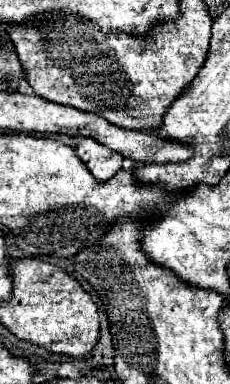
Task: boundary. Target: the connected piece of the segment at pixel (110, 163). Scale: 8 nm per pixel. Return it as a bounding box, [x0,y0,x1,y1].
[74,136,124,182]

